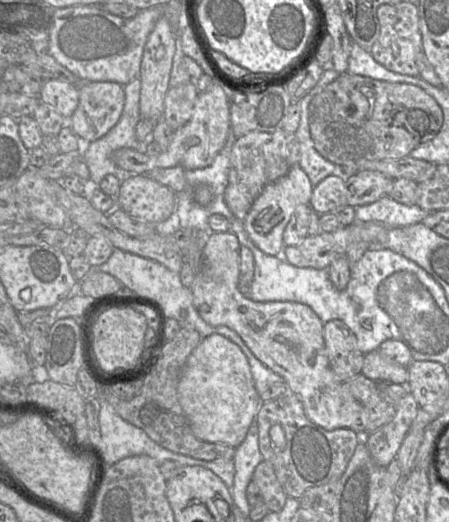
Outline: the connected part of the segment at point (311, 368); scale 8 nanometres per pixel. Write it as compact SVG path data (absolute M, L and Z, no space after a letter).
M213 232L203 249L203 266L191 285L193 304L200 317L211 326L227 326L234 330L266 367L280 375L289 391L296 394L302 401L308 419L326 429L349 428L365 435L367 414L361 404L346 388L330 367L325 349L324 323L307 305L292 301L256 302L244 296L239 288L240 278L240 243L232 232Z

